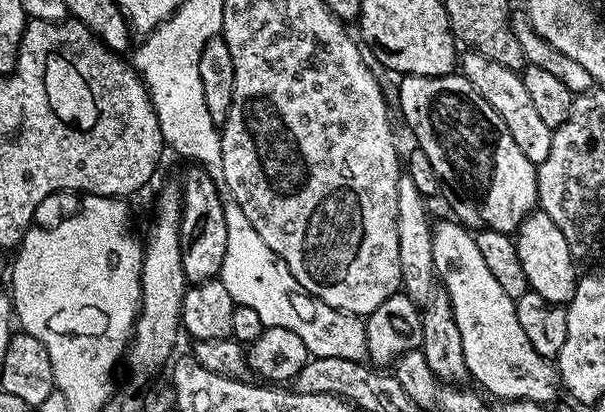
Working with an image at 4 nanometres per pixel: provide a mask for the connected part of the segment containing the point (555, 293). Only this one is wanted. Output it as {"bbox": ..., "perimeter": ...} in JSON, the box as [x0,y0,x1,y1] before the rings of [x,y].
{"bbox":[514,209,577,305],"perimeter":[[[541,209],[532,211],[526,221],[519,226],[519,230],[514,236],[514,241],[517,245],[517,257],[521,257],[521,266],[525,268],[528,288],[541,293],[541,297],[545,297],[545,301],[553,301],[564,305],[570,303],[575,295],[575,284],[577,282],[575,259],[571,256],[573,244],[567,240],[565,233],[561,233],[561,229],[557,229],[557,225],[553,225],[553,217],[549,217]]]}

